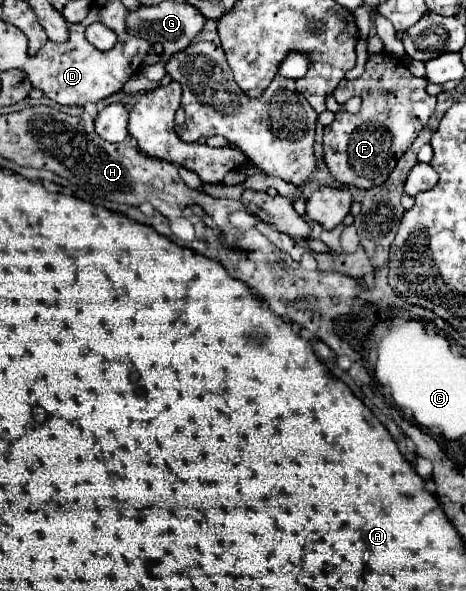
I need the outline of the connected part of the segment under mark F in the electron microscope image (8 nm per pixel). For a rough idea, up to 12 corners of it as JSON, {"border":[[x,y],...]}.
{"border":[[388,53],[334,99],[324,129],[338,183],[372,189],[426,127],[436,97]]}

